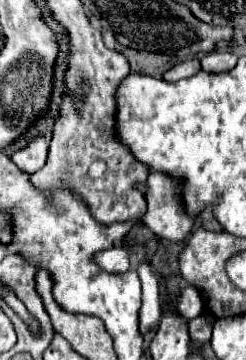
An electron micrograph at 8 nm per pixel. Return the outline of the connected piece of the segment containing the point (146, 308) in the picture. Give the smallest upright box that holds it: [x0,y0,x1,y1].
[139,263,161,333]

